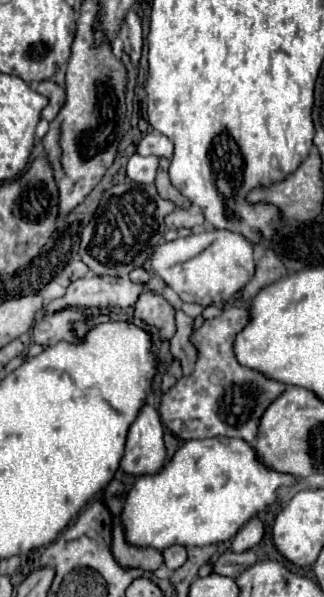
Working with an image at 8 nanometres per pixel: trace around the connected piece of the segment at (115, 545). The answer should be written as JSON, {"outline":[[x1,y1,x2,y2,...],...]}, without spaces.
{"outline":[[114,516,114,528,112,528,112,554,120,564,130,566,130,568,144,568,144,570,158,570,160,564,164,562,162,552,156,548,142,548,134,546,126,540,122,520,120,516]]}

